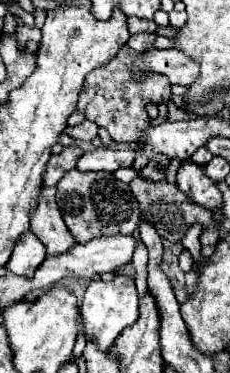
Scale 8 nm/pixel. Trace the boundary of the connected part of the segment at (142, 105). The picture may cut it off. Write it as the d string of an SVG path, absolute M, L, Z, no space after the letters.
M128 44L122 46L108 66L96 68L86 76L84 90L80 94L80 112L86 116L86 120L98 124L100 128L106 128L116 144L142 140L150 128L150 116L146 112L146 106L168 104L172 96L170 82L164 74L150 72L144 74L144 80L136 78L136 58L136 50L128 48Z

